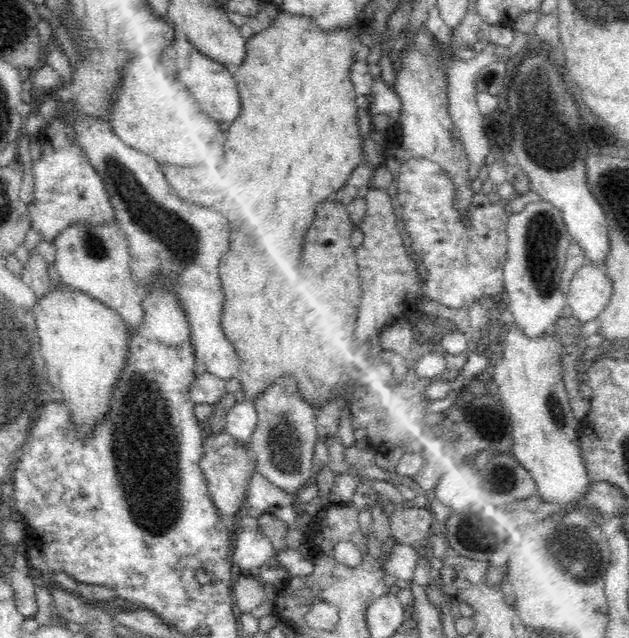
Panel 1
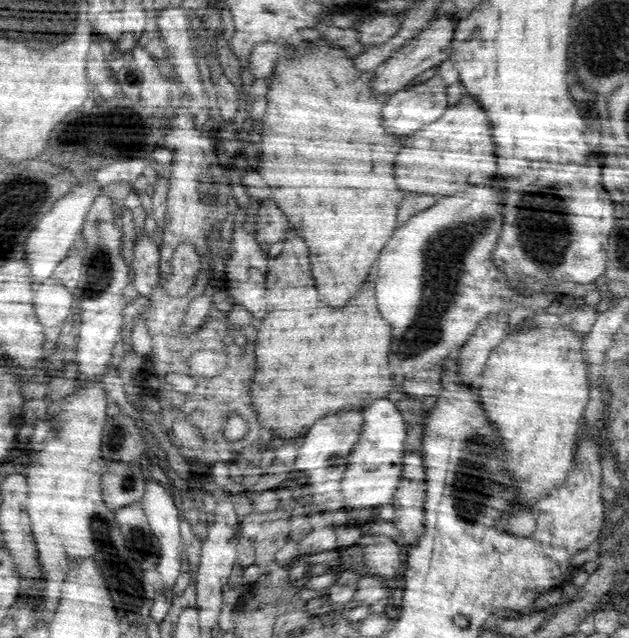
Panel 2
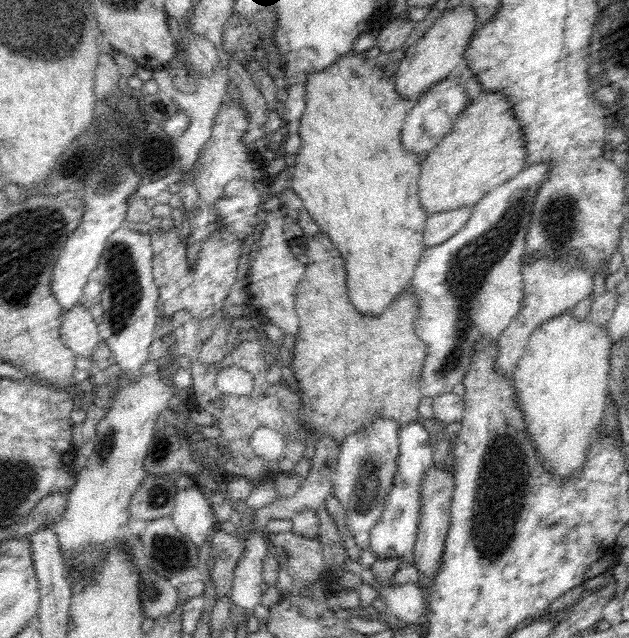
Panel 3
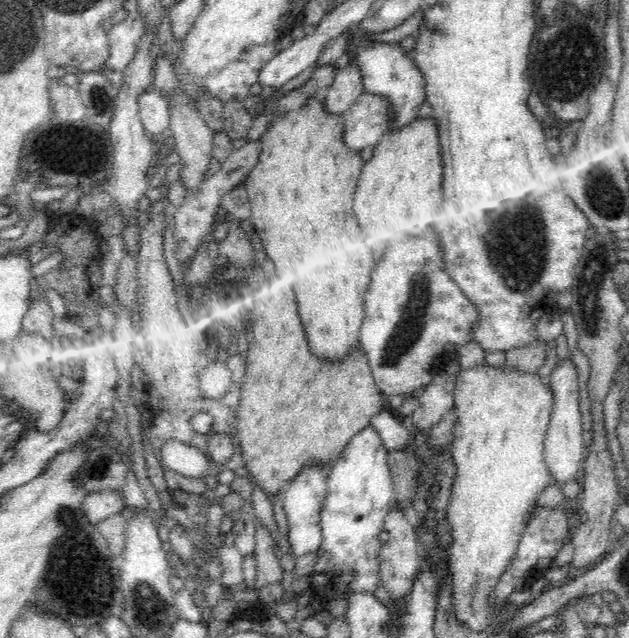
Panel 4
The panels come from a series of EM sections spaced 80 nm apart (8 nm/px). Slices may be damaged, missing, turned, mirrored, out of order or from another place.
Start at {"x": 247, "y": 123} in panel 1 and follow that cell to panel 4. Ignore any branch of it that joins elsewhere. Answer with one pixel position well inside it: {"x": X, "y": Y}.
{"x": 301, "y": 194}

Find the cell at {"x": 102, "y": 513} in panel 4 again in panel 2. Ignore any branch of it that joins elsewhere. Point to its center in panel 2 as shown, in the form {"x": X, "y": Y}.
{"x": 124, "y": 484}

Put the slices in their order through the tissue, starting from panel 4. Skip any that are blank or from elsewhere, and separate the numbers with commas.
4, 2, 3, 1

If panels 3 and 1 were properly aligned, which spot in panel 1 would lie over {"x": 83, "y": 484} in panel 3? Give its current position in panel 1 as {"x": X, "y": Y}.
{"x": 581, "y": 468}

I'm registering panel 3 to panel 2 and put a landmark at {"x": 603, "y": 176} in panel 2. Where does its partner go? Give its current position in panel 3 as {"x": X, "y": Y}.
{"x": 622, "y": 169}

